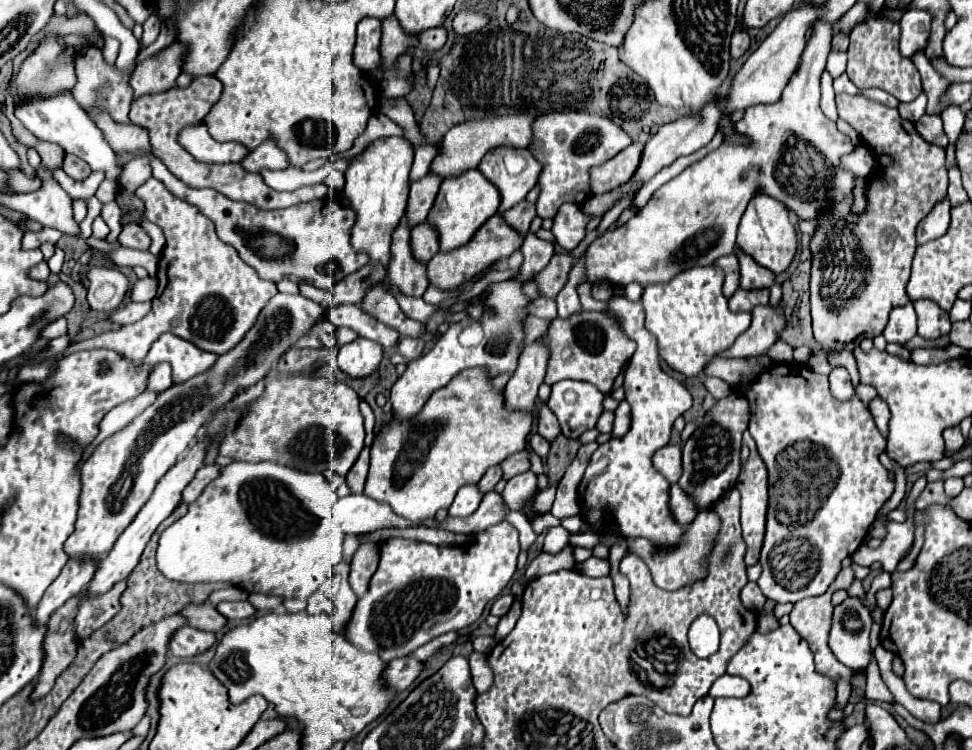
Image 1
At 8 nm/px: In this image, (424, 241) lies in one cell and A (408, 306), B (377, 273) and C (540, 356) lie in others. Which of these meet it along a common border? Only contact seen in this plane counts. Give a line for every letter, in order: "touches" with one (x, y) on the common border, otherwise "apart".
A: apart
B: apart
C: apart

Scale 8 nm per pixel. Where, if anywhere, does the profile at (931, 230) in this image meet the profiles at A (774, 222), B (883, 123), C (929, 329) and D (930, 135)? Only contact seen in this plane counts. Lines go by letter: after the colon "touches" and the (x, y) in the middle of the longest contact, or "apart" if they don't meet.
A: apart
B: touches (924, 217)
C: apart
D: apart

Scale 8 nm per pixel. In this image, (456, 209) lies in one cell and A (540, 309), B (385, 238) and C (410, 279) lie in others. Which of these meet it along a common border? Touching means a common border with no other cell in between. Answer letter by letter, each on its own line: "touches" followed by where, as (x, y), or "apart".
A: apart
B: apart
C: apart

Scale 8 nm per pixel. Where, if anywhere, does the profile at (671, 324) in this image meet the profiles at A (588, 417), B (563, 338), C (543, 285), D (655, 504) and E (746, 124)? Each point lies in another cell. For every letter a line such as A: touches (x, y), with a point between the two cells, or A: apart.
A: apart
B: apart
C: apart
D: touches (648, 330)
E: touches (677, 274)

